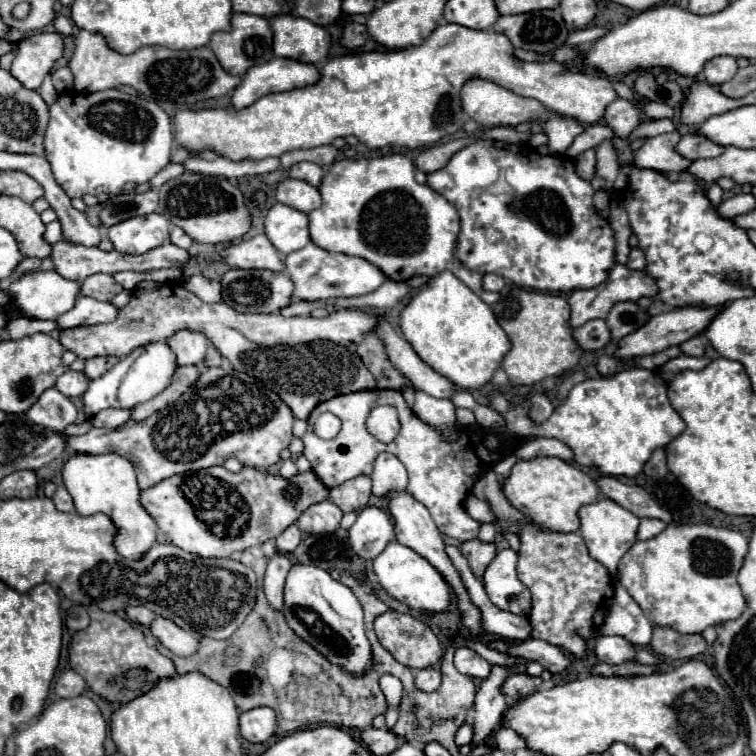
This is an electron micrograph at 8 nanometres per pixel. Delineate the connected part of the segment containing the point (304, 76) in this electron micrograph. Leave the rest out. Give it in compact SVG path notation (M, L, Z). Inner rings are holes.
M278 57L248 69L242 83L234 89L232 105L236 109L244 109L268 93L308 87L318 79L320 71L316 65L304 65L302 61L288 61L286 57Z

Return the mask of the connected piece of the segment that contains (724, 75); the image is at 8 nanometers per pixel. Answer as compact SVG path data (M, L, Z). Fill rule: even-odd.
M714 57L704 65L704 77L710 85L722 85L730 81L738 71L738 63L734 57Z

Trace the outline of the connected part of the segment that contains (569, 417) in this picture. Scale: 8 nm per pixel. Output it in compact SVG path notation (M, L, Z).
M632 367L626 371L620 371L612 377L596 377L596 379L586 379L578 385L572 387L572 391L568 393L566 401L562 405L558 405L554 409L554 413L550 415L548 421L544 421L542 425L534 425L528 419L528 403L522 403L518 407L512 407L510 401L504 397L504 393L500 391L490 391L488 393L488 405L498 411L504 419L506 419L506 431L504 437L556 437L558 441L566 443L572 453L574 453L574 461L582 467L590 467L590 469L598 469L602 475L608 477L636 477L644 463L648 461L650 453L658 447L666 447L672 439L676 439L682 431L684 431L684 419L672 409L668 395L666 395L666 381L658 375L652 373L648 369L640 369L640 367Z

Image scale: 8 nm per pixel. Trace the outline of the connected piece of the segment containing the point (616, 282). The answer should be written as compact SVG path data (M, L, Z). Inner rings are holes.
M616 263L612 267L612 271L608 273L608 279L604 283L600 283L598 287L572 291L572 295L568 297L568 303L570 303L570 321L568 321L568 325L570 327L580 327L590 319L606 317L608 311L612 309L612 305L618 303L618 301L638 301L642 297L654 299L656 295L658 295L658 285L656 285L656 279L652 275L648 275L646 271L634 271L634 269L628 269L620 263Z

